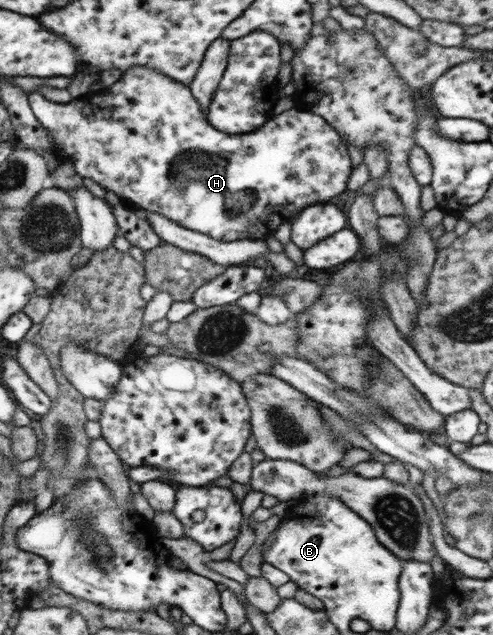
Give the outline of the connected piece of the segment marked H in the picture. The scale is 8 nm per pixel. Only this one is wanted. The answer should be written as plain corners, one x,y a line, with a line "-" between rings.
134,67
126,70
117,82
99,93
89,94
83,99
75,99
68,104
56,104
44,98
41,94
33,92
29,94
29,105
34,117
44,129
51,134
50,143
56,147
56,157
61,164
72,163
82,179
89,177
105,190
117,193
121,199
133,201
148,212
158,213
172,222
202,233
222,242
238,240
260,240
266,239
272,233
276,233
278,223
291,223
303,211
304,208
315,203
329,203
331,198
338,197
341,193
348,191
346,183
351,173
351,159
347,146
343,143
340,133
336,132
322,117
314,113
302,113
296,108
284,111
280,115
269,118
262,128
254,133
244,135
228,135
214,130
204,117
203,110
198,105
188,86
168,78
167,74
149,67

